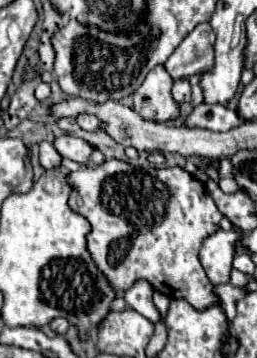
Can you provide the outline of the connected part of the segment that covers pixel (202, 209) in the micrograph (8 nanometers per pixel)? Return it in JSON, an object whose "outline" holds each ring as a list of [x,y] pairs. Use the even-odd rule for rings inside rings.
{"outline":[[[116,158],[106,160],[104,164],[94,168],[80,168],[76,172],[70,172],[68,182],[74,190],[74,194],[70,196],[72,210],[80,212],[92,224],[92,232],[88,234],[88,250],[116,290],[126,292],[134,286],[134,282],[146,280],[154,284],[154,290],[162,292],[168,298],[188,300],[196,310],[208,310],[220,304],[220,298],[214,292],[214,286],[208,282],[198,256],[204,238],[218,232],[222,220],[222,212],[216,208],[204,182],[200,182],[180,166],[160,170],[136,168]]]}

